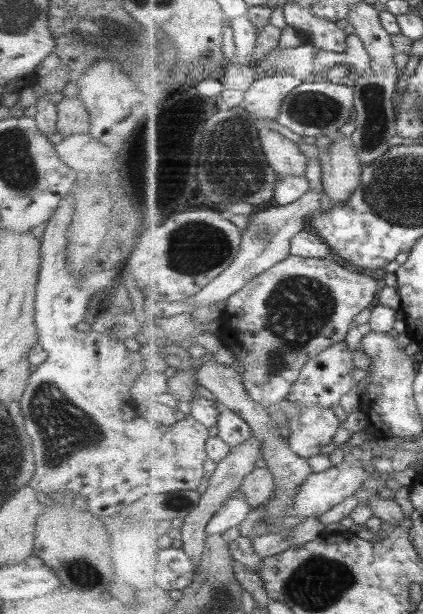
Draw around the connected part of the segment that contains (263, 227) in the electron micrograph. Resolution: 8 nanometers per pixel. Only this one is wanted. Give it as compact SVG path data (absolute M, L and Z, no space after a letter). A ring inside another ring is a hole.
M321 150L319 156L310 159L306 176L311 186L308 192L296 203L287 206L273 203L267 207L255 209L253 214L250 214L250 223L240 229L242 241L238 257L224 273L221 273L213 282L210 282L199 294L189 299L189 303L193 304L194 310L214 302L228 300L230 296L237 294L256 276L263 274L267 269L273 268L275 264L292 255L291 240L305 230L305 225L309 223L310 218L318 213L319 208L321 208L321 192L324 192L323 164L321 164L323 152Z

